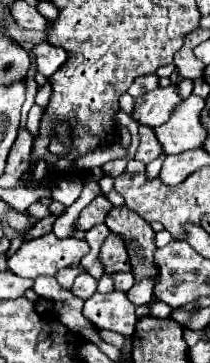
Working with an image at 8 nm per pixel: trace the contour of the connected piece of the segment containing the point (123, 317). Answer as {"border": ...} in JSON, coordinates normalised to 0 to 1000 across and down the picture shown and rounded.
{"border":[[[548,799],[519,810],[452,804],[424,826],[405,826],[395,871],[452,904],[538,909],[567,920],[633,920],[652,893],[643,843],[614,832],[605,810]]]}

